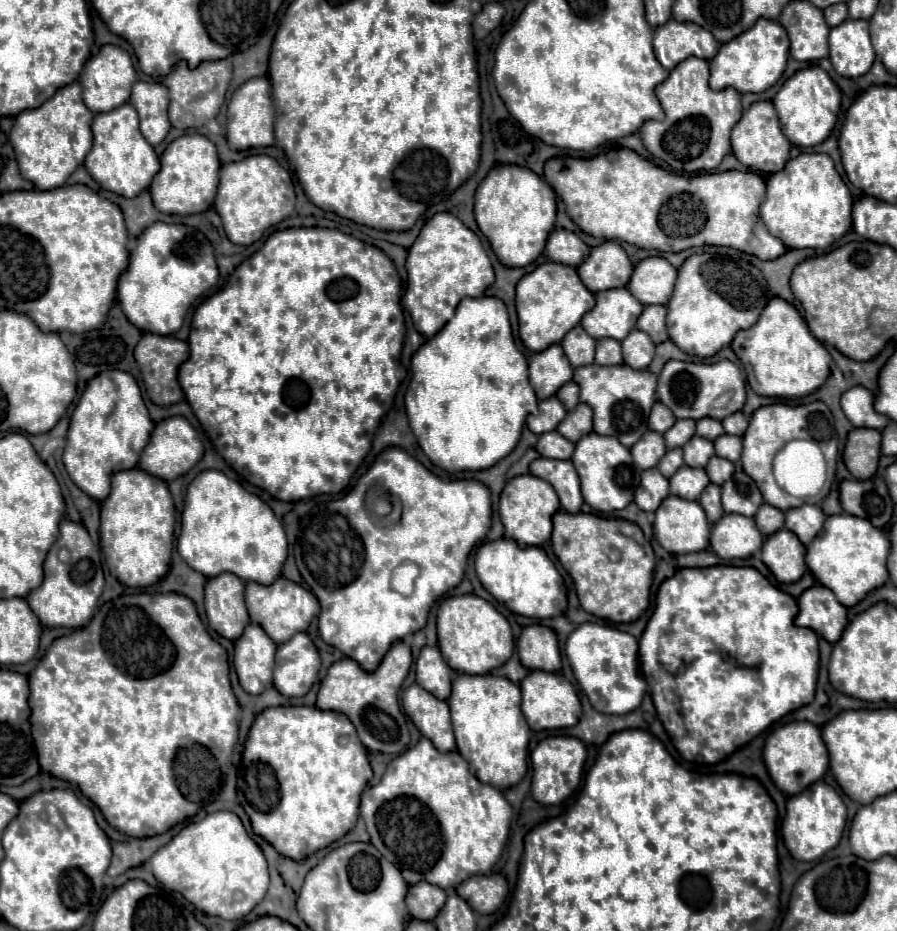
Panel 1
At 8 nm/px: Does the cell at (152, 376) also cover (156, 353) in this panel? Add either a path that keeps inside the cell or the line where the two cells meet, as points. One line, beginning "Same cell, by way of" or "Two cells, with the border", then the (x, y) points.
Same cell, by way of (146, 365)

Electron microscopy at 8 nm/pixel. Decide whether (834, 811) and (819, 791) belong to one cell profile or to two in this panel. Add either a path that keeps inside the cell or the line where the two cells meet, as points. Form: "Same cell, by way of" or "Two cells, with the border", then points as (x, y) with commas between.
Same cell, by way of (828, 793)

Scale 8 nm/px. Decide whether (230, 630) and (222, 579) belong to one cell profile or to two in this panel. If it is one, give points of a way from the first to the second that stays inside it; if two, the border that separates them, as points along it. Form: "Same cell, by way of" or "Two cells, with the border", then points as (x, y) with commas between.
Same cell, by way of (233, 630), (221, 604)

